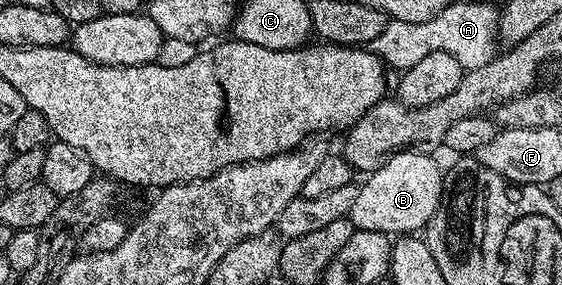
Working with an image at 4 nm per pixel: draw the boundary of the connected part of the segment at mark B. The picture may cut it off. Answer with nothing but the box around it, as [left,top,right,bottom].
[351,152,444,234]

